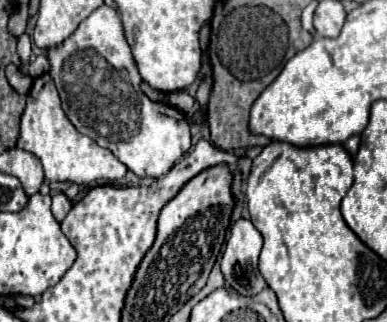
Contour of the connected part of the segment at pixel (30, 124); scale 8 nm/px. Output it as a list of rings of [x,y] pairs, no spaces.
[[[42,74],[40,78],[36,78],[32,90],[28,92],[28,102],[20,120],[18,146],[40,158],[44,174],[50,182],[68,180],[76,184],[88,184],[98,178],[118,180],[128,172],[128,168],[110,150],[100,148],[92,138],[80,134],[74,128],[74,124],[68,120],[60,106],[60,96],[50,74]]]

